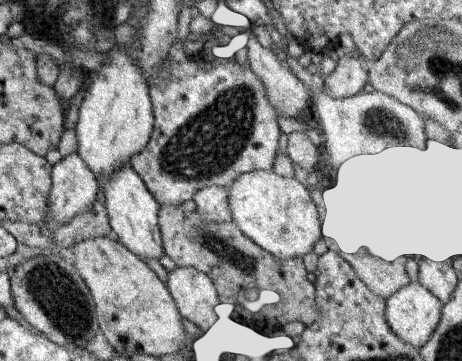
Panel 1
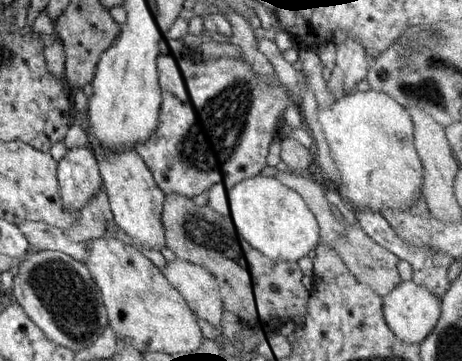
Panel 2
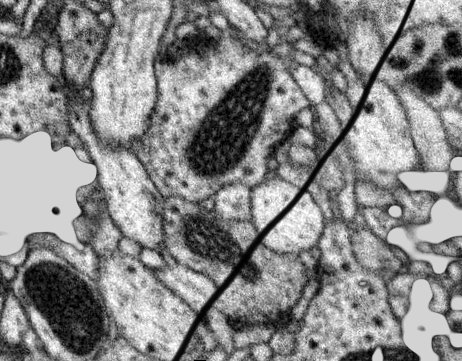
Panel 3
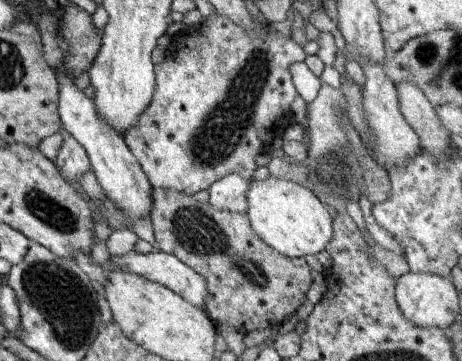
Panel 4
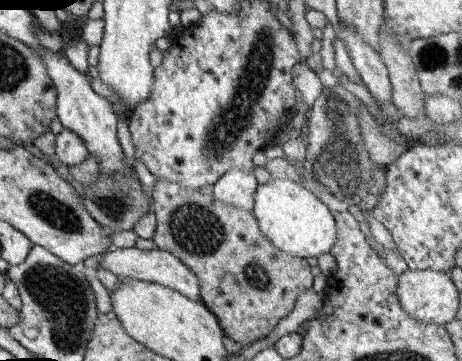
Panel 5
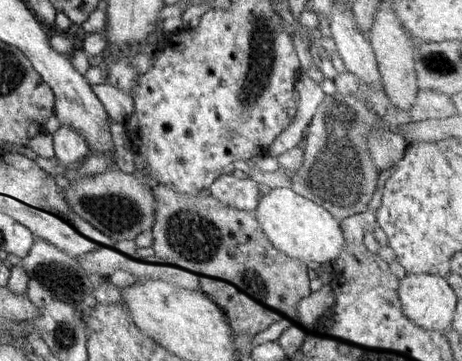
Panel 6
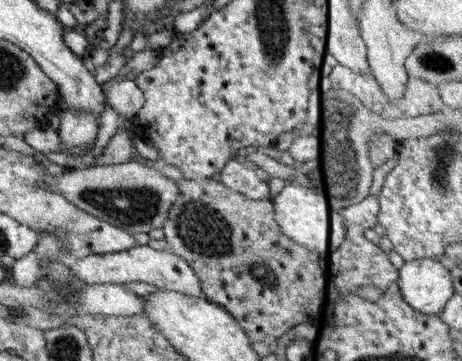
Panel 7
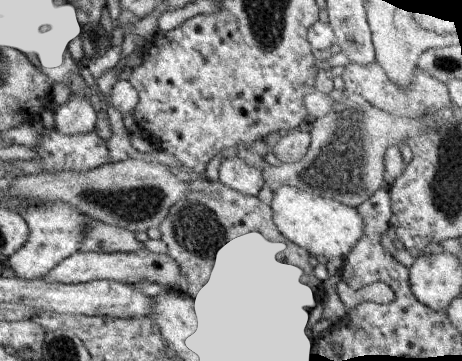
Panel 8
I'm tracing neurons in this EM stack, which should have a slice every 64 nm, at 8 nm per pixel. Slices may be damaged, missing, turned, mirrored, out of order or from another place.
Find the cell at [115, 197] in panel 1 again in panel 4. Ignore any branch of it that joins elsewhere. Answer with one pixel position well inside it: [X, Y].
[119, 172]

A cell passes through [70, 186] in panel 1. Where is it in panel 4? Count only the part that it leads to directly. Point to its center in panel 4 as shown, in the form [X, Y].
[73, 163]

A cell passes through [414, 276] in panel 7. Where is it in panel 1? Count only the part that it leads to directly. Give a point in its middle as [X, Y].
[413, 314]

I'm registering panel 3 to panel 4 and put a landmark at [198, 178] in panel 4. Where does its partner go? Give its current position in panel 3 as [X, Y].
[205, 183]

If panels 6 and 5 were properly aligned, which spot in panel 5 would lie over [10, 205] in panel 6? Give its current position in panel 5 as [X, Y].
[8, 210]

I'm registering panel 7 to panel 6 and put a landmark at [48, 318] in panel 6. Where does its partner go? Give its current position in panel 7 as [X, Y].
[49, 326]

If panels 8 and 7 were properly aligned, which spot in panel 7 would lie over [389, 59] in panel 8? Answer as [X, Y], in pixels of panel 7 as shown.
[379, 58]

